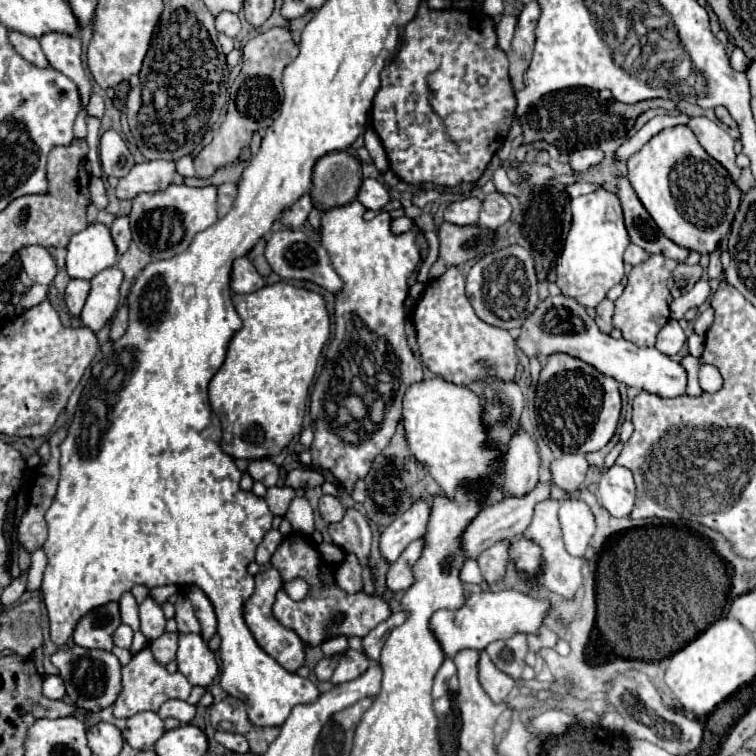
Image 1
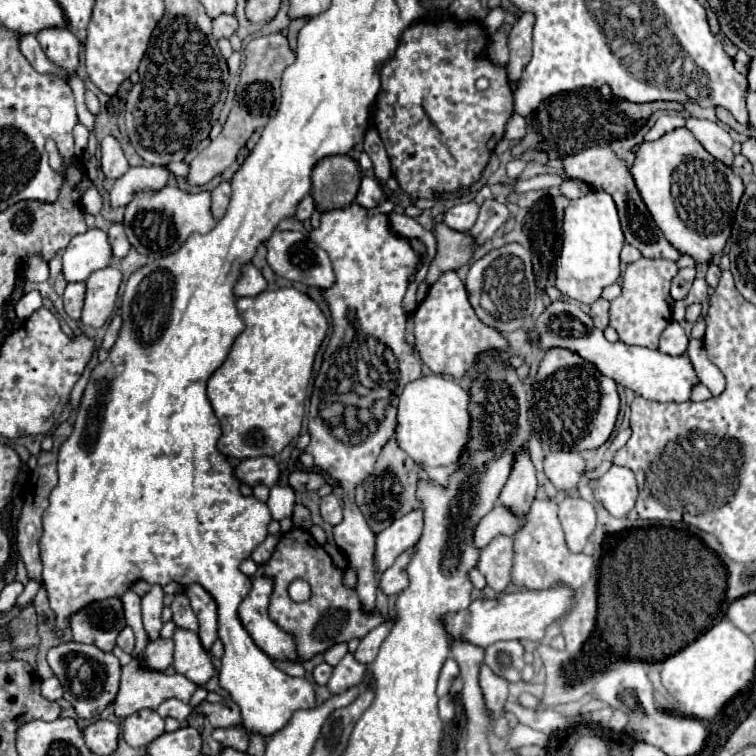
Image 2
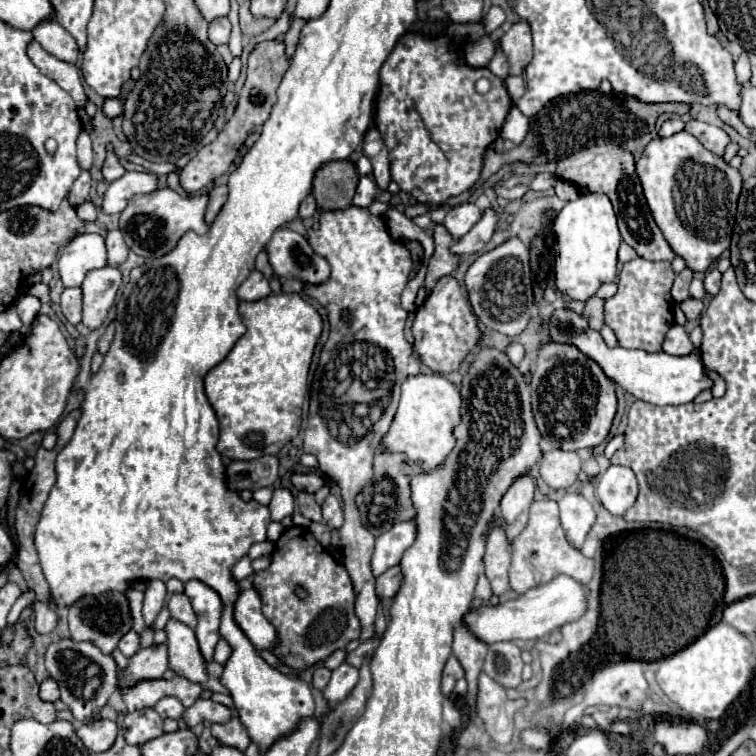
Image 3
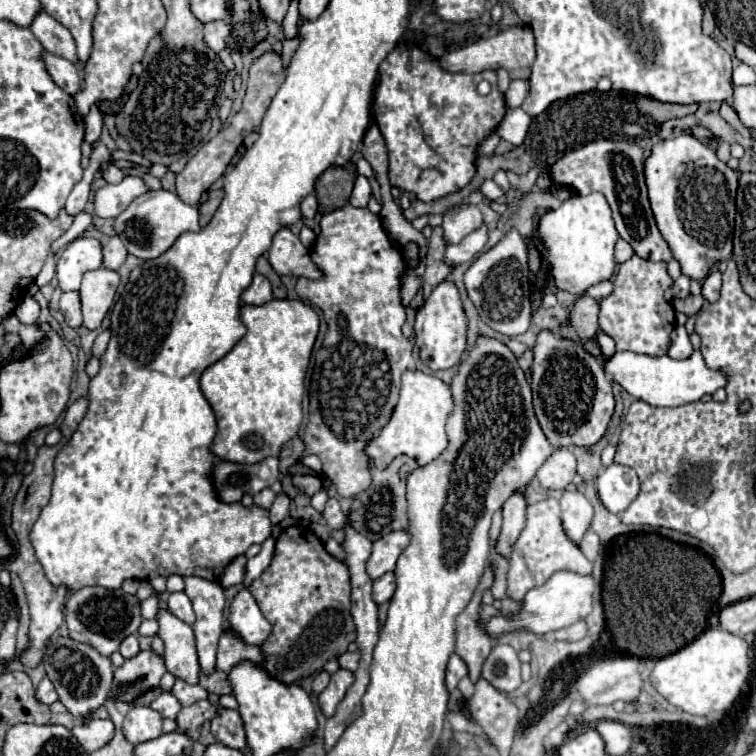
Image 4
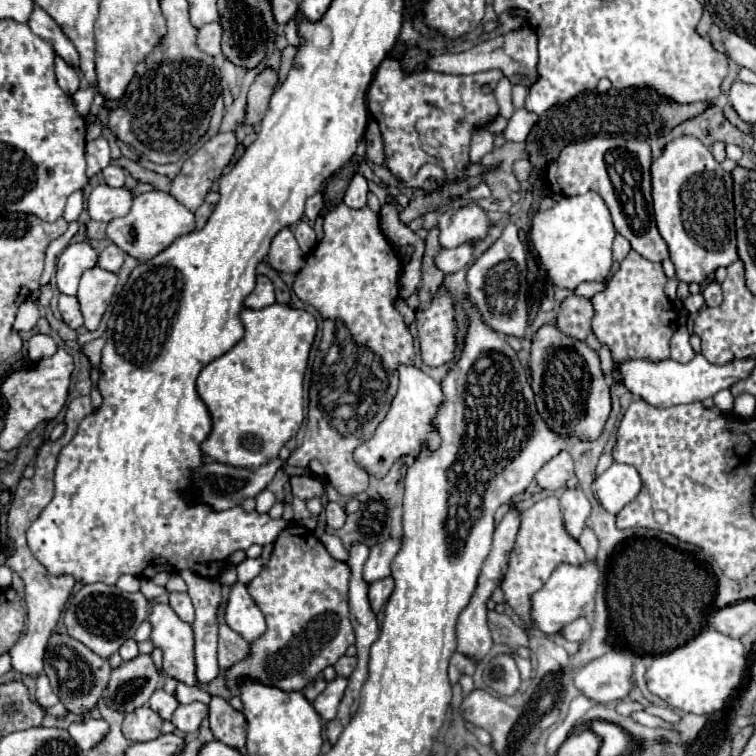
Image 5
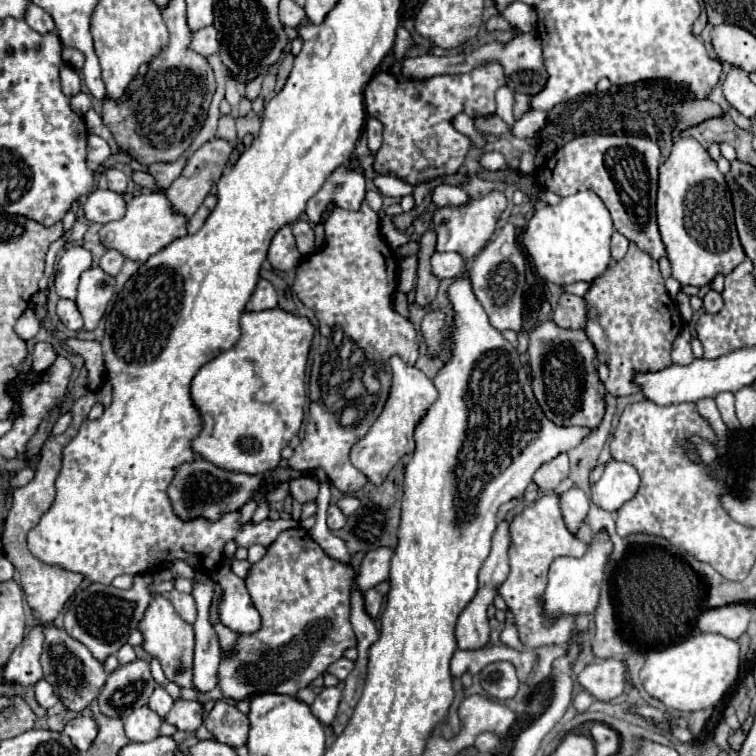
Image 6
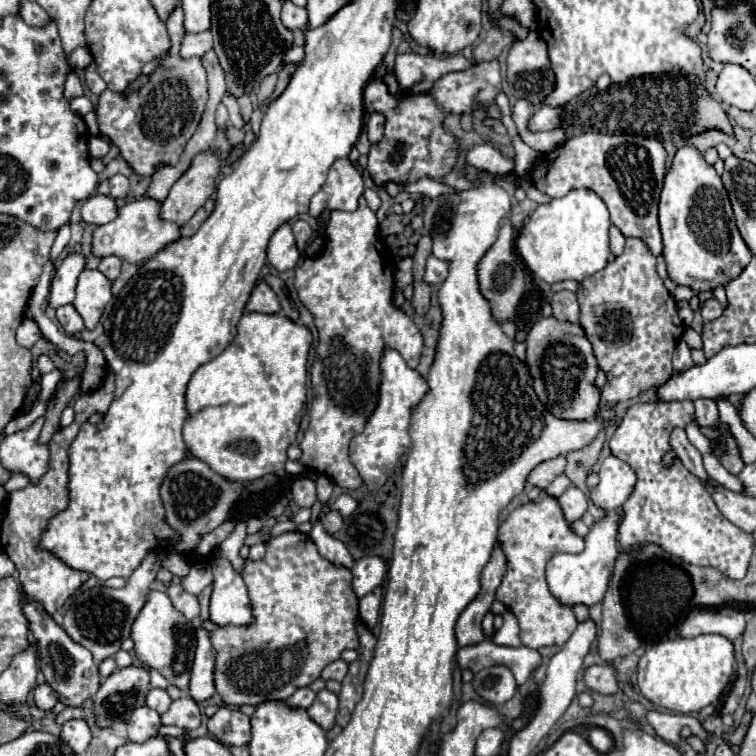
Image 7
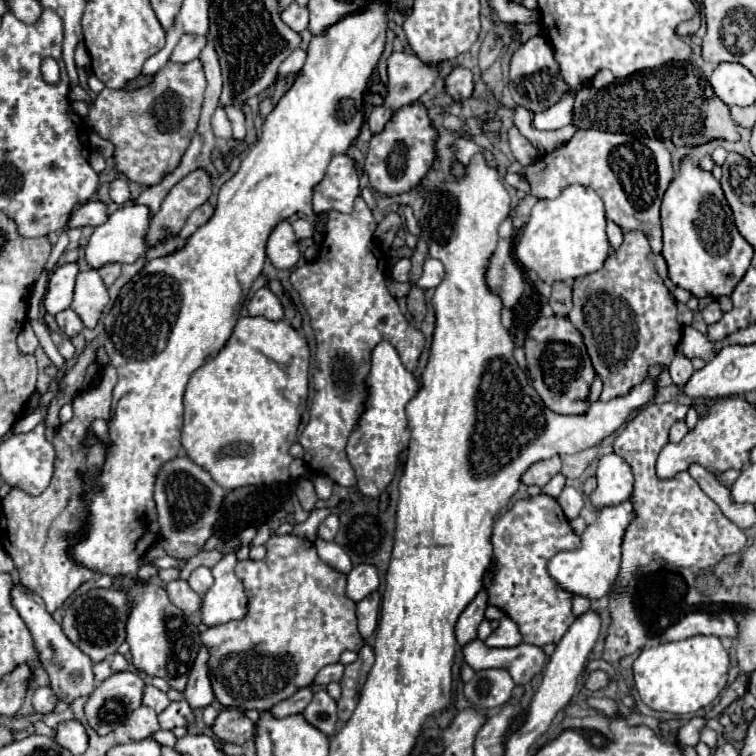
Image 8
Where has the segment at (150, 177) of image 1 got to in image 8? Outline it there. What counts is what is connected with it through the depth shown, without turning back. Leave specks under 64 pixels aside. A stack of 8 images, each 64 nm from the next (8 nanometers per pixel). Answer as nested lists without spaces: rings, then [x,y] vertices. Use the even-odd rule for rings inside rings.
[[[86,202],[84,206],[80,206],[76,212],[70,214],[68,218],[68,228],[82,228],[82,226],[100,226],[100,222],[106,222],[108,214],[106,214],[106,204],[104,202]]]

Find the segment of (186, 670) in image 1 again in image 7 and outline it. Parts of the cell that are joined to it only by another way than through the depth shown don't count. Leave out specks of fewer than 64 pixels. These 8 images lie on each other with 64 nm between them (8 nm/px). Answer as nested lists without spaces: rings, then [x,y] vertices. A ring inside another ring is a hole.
[[[150,590],[146,604],[142,606],[132,624],[130,638],[134,640],[134,652],[136,658],[142,662],[142,666],[158,670],[170,684],[178,686],[180,690],[188,688],[190,670],[196,652],[196,628],[188,618],[184,618],[184,614],[180,614],[172,606],[166,592]]]

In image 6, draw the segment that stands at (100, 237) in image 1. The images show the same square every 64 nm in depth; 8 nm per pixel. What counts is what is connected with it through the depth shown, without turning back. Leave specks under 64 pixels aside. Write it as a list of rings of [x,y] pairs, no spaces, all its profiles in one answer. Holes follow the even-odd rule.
[[[82,246],[68,248],[62,254],[62,258],[58,262],[56,276],[54,276],[54,292],[58,294],[58,298],[74,300],[78,278],[90,266],[92,266],[92,254],[88,250],[84,250]]]

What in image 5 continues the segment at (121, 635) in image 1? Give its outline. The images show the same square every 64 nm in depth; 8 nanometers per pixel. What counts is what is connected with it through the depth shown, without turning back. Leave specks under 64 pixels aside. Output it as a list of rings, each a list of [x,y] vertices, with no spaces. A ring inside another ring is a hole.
[[[126,640],[126,642],[122,644],[122,648],[118,650],[118,654],[122,656],[124,662],[136,658],[136,656],[138,656],[138,646],[136,646],[136,642],[134,642],[134,640]]]

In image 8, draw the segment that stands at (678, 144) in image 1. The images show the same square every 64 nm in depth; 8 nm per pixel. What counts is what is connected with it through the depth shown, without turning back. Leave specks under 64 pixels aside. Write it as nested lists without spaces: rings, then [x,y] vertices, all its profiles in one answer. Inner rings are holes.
[[[684,158],[680,174],[664,194],[660,212],[664,230],[662,256],[668,264],[670,280],[696,298],[712,296],[718,300],[730,296],[744,278],[754,248],[740,236],[720,182],[710,172],[700,170],[690,158]]]

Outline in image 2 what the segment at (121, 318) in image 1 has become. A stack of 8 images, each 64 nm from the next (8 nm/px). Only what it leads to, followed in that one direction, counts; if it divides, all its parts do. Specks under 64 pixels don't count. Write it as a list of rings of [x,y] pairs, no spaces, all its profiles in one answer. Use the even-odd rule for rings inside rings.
[[[116,316],[116,318],[112,320],[112,328],[108,328],[106,334],[104,334],[104,340],[102,340],[102,348],[104,348],[104,350],[110,350],[110,348],[114,346],[114,342],[116,342],[116,338],[118,338],[118,332],[120,332],[120,326],[122,326],[122,320]]]

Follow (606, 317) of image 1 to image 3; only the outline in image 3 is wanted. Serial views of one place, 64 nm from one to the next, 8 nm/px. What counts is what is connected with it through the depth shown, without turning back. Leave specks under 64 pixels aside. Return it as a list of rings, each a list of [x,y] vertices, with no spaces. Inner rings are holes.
[[[592,296],[584,302],[582,316],[588,320],[588,326],[592,330],[600,330],[604,326],[604,300],[598,296]]]

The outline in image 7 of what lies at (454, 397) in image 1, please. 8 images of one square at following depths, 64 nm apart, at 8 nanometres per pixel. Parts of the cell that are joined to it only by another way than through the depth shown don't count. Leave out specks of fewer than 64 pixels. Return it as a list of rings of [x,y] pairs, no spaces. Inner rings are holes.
[[[388,346],[382,350],[380,356],[380,374],[382,380],[378,390],[378,406],[368,418],[364,430],[350,440],[350,462],[360,472],[360,478],[370,492],[378,492],[382,488],[400,456],[410,450],[410,410],[428,392],[426,380],[416,370],[408,368],[404,358],[400,358],[400,354]]]

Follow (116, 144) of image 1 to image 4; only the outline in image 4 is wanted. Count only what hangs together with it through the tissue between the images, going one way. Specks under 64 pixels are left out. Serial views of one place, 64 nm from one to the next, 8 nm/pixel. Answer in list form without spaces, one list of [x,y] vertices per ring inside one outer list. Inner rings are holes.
[[[110,164],[108,168],[104,168],[104,170],[102,170],[102,178],[104,178],[108,184],[118,184],[118,182],[122,182],[124,174],[122,174],[122,170],[120,170],[118,166]]]

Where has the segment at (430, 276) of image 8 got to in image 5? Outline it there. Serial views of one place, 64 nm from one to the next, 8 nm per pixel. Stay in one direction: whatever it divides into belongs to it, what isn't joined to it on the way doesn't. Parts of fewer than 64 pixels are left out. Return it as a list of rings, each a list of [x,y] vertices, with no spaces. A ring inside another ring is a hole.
[[[472,244],[458,246],[456,250],[440,250],[440,254],[434,258],[434,264],[444,274],[454,274],[468,266],[468,262],[472,260],[472,252],[474,252]]]

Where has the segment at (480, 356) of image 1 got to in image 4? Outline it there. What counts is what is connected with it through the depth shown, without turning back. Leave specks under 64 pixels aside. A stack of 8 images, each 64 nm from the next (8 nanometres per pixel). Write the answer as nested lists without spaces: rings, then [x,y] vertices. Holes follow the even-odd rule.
[[[444,280],[424,302],[424,306],[416,314],[416,346],[420,348],[420,360],[430,370],[446,370],[458,366],[460,356],[466,348],[466,314],[462,310],[462,302],[458,290],[452,282]]]

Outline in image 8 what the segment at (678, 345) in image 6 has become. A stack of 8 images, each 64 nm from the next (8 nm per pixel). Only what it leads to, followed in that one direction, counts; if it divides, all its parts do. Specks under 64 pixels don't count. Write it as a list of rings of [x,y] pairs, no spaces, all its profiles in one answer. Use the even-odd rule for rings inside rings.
[[[680,354],[674,356],[672,364],[670,364],[670,376],[672,376],[672,382],[676,386],[684,386],[690,376],[694,374],[694,368],[692,368],[692,362],[688,362],[688,358],[680,358]]]

